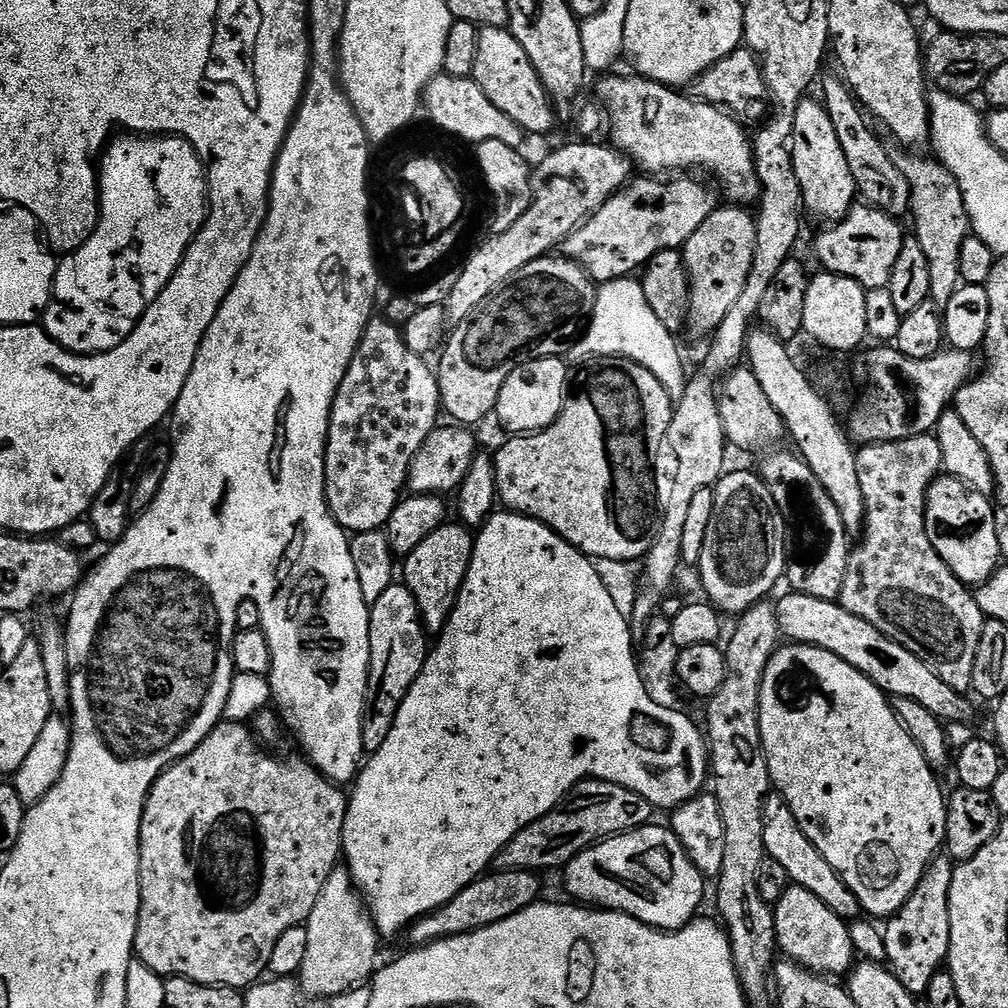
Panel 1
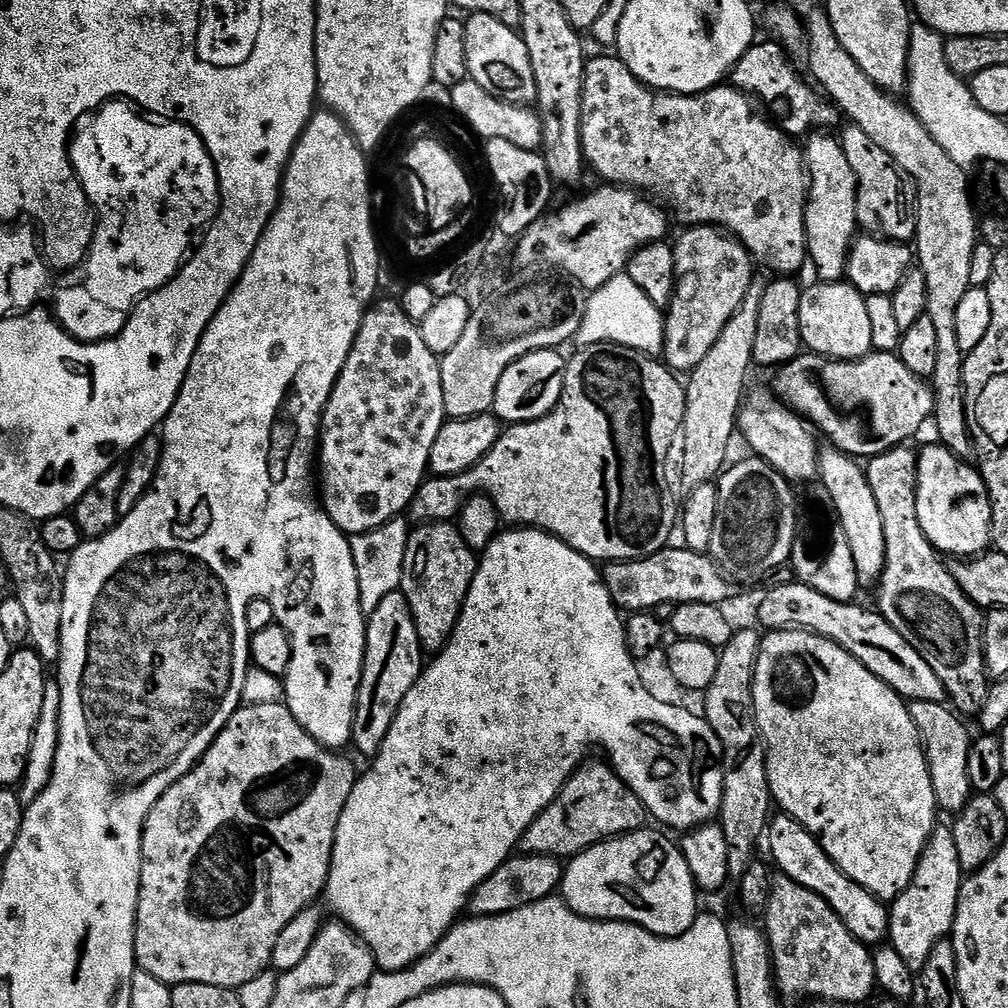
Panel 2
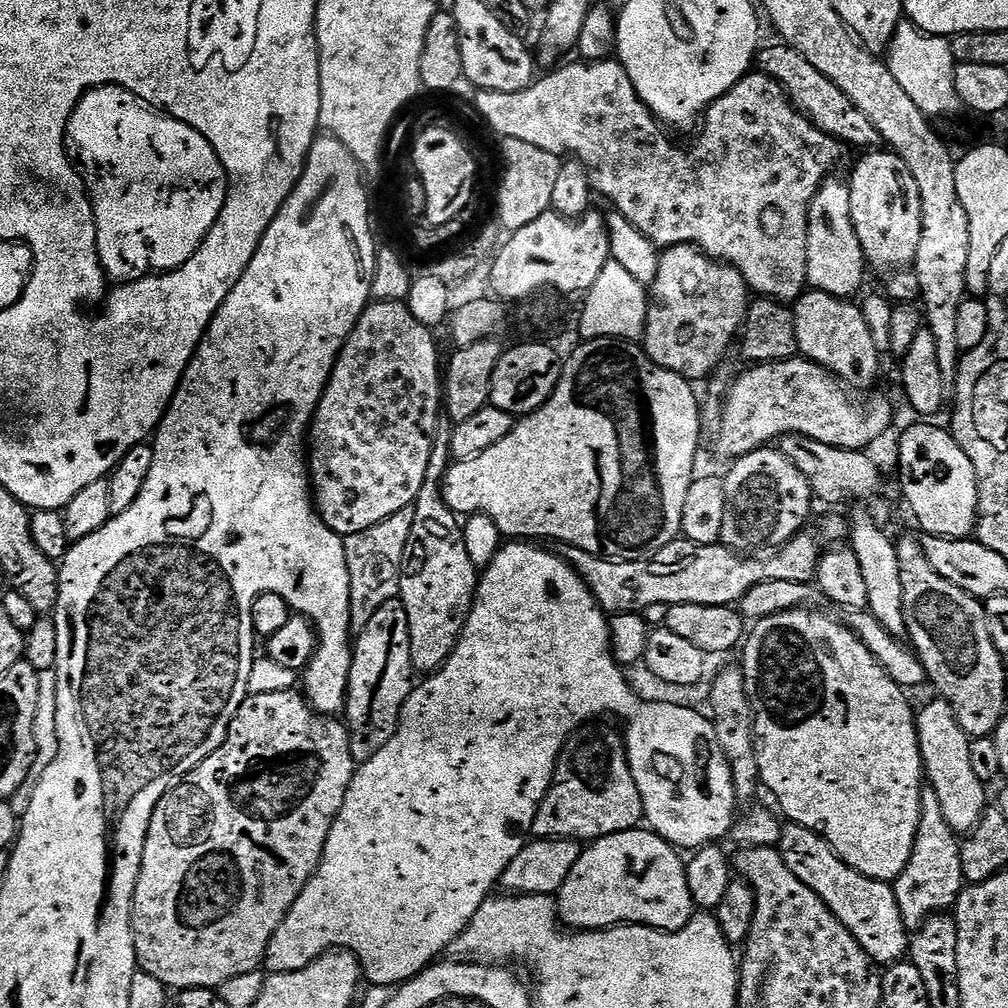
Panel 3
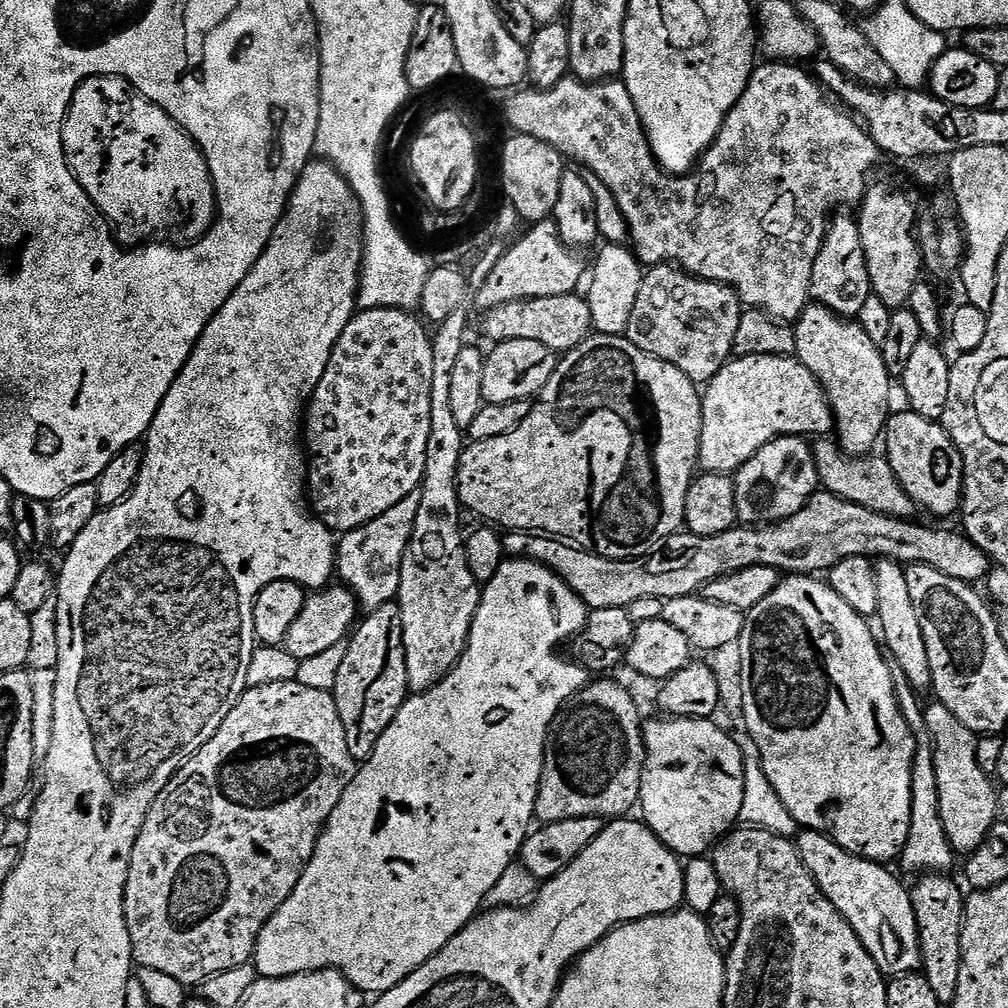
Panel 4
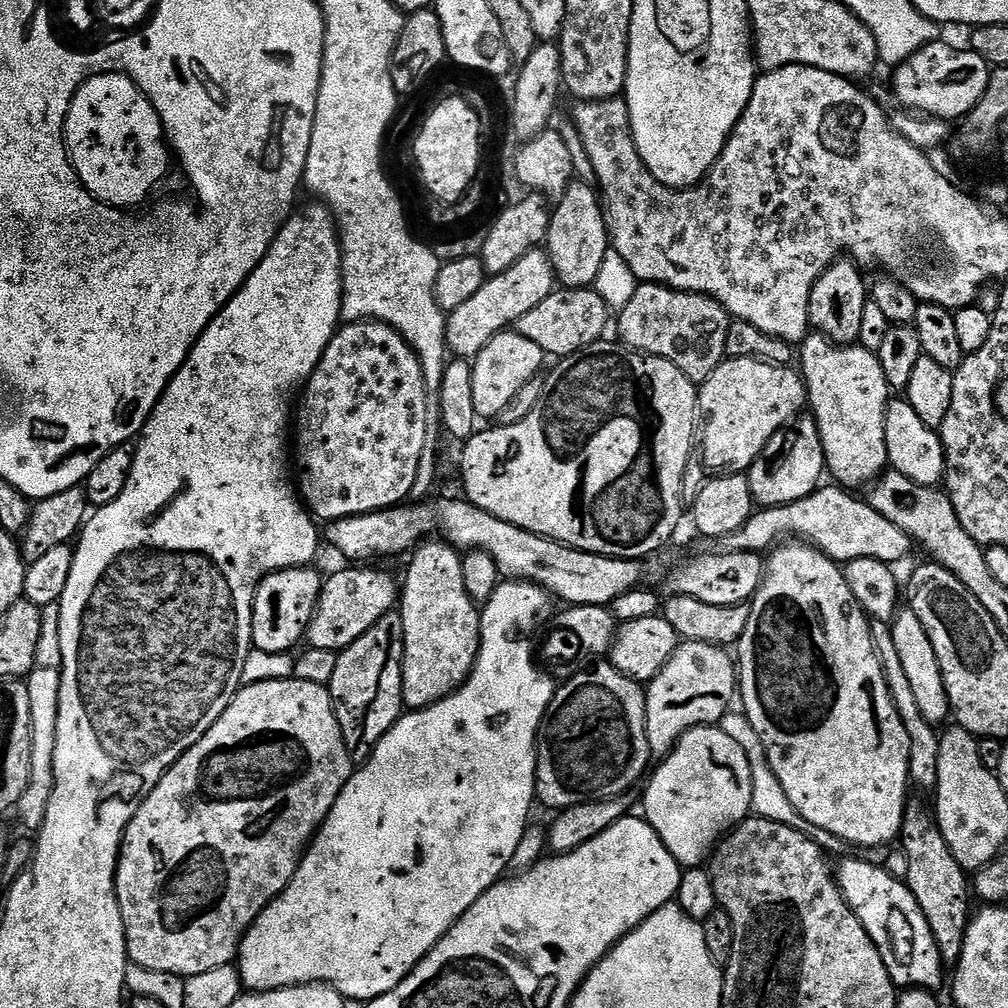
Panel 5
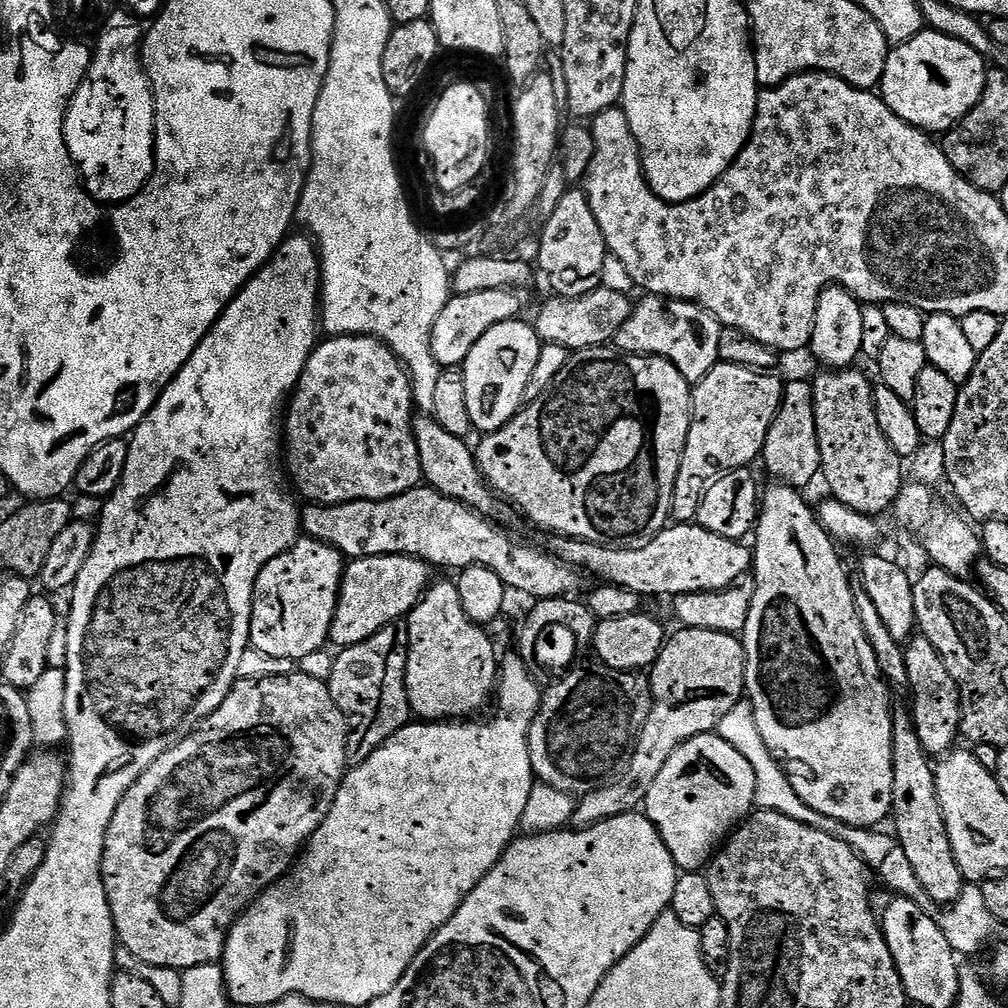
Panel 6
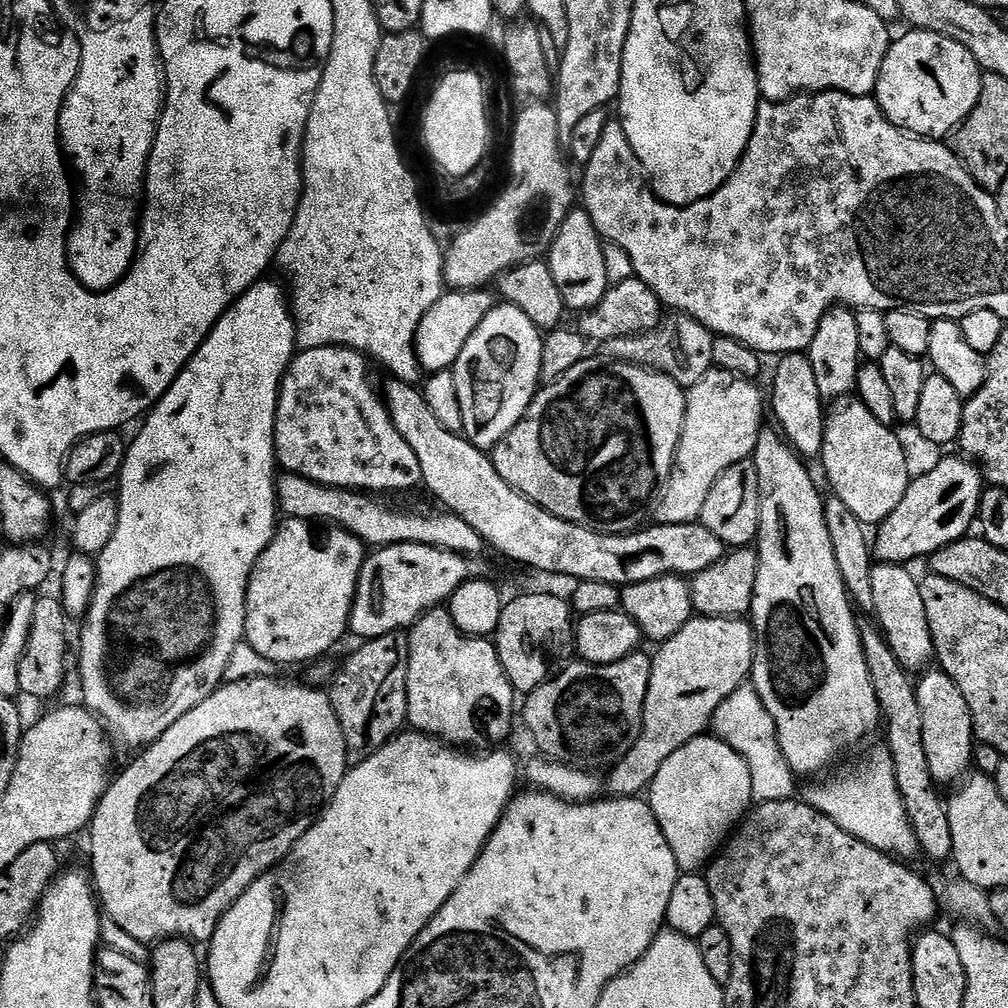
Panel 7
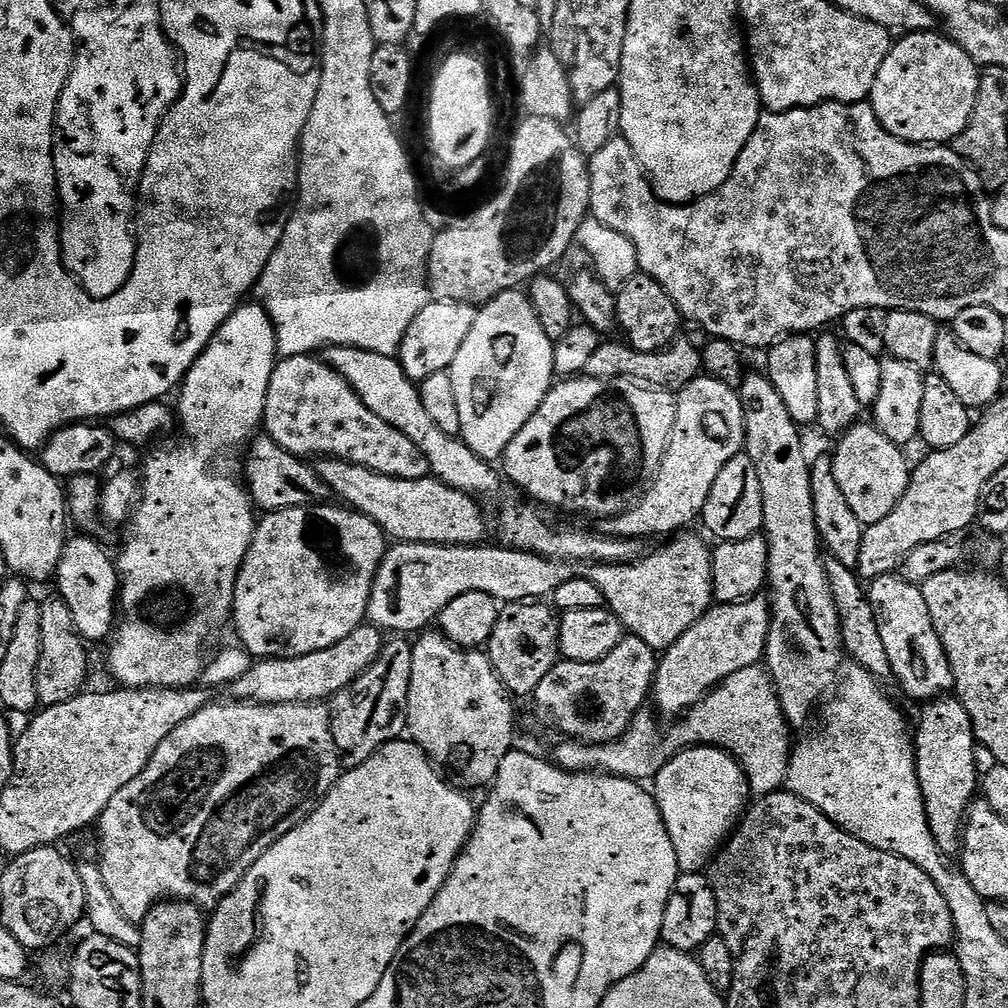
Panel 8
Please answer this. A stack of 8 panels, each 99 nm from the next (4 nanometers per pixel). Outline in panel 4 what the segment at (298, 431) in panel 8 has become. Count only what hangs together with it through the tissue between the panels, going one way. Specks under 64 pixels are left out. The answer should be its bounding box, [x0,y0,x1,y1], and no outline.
[302,308,434,530]

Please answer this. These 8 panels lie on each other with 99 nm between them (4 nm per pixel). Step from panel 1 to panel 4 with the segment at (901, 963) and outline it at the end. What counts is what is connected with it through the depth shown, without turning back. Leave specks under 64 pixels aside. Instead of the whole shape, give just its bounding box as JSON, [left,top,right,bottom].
[892,670,958,878]

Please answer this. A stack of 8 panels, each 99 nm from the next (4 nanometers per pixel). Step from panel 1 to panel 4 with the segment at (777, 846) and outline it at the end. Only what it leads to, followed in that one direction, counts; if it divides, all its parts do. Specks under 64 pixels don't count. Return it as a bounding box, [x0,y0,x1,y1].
[794,831,920,977]

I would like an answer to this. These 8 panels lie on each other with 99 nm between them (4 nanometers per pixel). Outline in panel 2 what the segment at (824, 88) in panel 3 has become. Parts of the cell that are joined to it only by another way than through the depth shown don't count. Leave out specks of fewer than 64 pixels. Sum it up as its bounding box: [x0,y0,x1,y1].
[731,38,842,138]

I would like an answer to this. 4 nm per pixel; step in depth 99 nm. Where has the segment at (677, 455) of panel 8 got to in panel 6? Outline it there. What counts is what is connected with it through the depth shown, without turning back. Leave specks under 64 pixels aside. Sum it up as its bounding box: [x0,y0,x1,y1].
[671,364,784,524]

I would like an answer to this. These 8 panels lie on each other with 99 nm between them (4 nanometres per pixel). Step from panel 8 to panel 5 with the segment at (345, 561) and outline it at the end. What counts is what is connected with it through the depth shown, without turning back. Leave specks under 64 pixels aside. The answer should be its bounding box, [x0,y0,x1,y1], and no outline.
[250,567,322,652]

